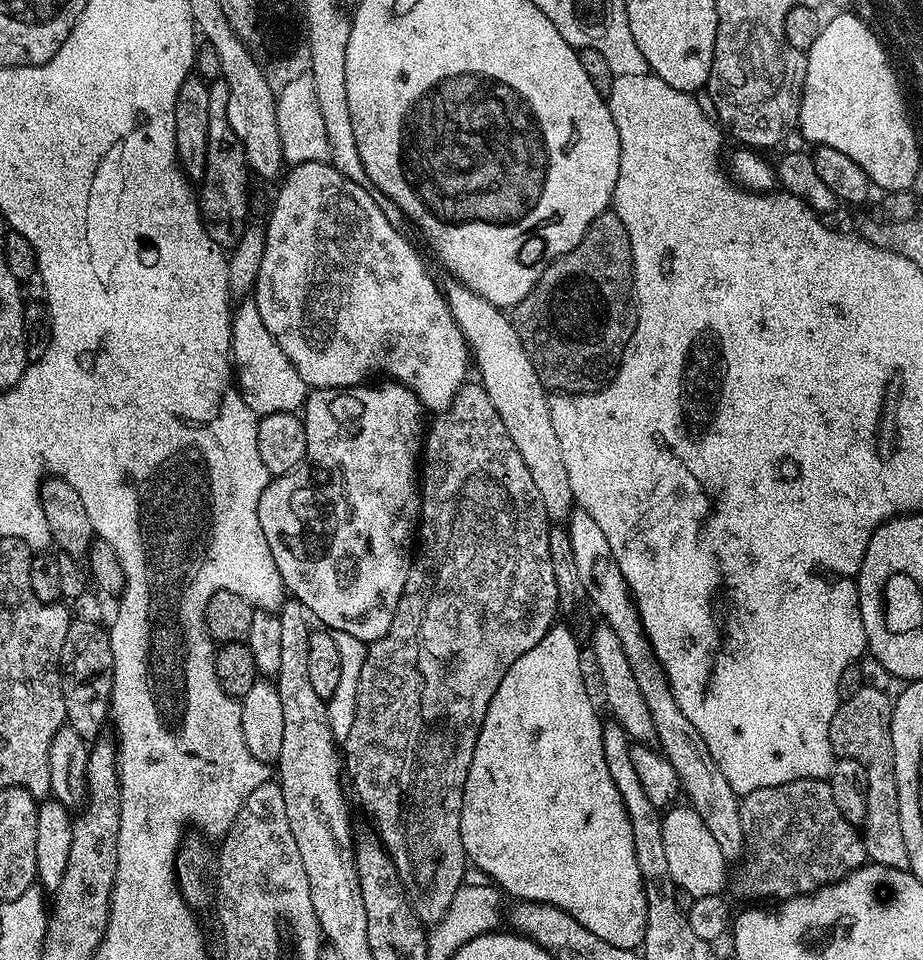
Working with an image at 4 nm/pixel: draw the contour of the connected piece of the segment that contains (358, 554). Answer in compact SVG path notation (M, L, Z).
M361 382L355 386L345 388L325 388L317 391L316 412L308 412L302 416L302 452L308 455L308 460L301 459L296 467L279 473L275 478L260 489L260 496L256 499L256 514L258 526L264 535L266 546L274 558L274 566L278 570L284 587L292 592L297 601L309 613L313 612L321 620L325 629L333 633L345 632L361 642L368 642L381 631L380 607L392 588L392 583L399 581L402 569L406 564L406 552L404 556L404 543L409 543L410 533L414 524L408 521L408 516L415 517L420 510L420 498L418 495L418 453L422 448L422 424L420 428L420 412L422 405L418 397L404 384L395 382Z

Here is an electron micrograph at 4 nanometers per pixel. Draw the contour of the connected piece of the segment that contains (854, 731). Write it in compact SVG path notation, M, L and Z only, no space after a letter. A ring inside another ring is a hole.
M861 686L837 703L828 737L837 757L854 759L863 765L865 818L862 823L862 839L865 857L873 864L907 869L906 838L902 838L898 814L898 786L894 778L892 705L890 696L888 700L882 689Z

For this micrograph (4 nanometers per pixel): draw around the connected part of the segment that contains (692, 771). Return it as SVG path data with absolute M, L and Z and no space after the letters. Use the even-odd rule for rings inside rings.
M573 507L568 513L566 531L583 595L600 611L599 619L612 627L614 634L618 636L618 642L622 644L630 670L634 672L634 682L638 684L638 690L646 700L650 718L654 718L659 751L668 759L670 766L674 766L674 774L678 774L680 779L681 793L685 797L688 795L687 803L696 811L698 818L702 818L706 830L710 830L710 838L718 842L718 850L722 850L725 861L739 861L746 852L746 830L740 821L738 793L720 773L719 766L708 753L698 732L678 710L676 700L668 689L668 679L651 650L648 635L640 625L640 617L636 615L632 592L622 578L622 572L618 570L614 554L610 554L610 542L606 542L598 522L594 522L594 518L590 518L586 510L578 507Z

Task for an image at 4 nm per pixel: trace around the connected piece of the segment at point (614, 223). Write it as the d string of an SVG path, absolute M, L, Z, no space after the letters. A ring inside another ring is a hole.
M606 210L590 222L582 242L578 242L574 250L543 265L532 289L511 309L514 330L545 389L556 394L595 392L609 379L630 335L632 291L632 251L628 235L615 212Z

